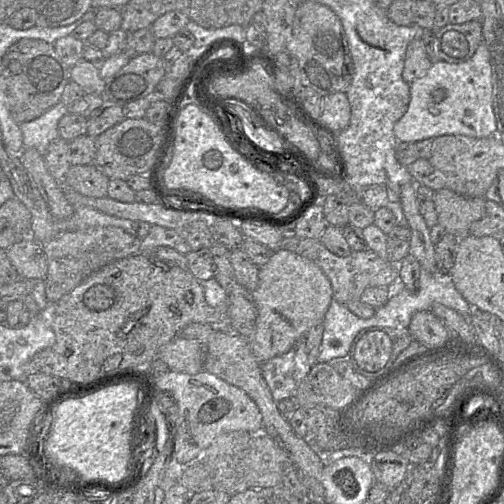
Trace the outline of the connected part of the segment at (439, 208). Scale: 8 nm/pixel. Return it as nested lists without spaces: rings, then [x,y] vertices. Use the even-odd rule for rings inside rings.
[[[446,187],[434,191],[433,200],[438,223],[458,238],[469,235],[470,225],[485,213],[485,198],[462,196]]]

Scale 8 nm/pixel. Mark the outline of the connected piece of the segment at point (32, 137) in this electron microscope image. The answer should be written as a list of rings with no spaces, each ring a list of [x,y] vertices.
[[[59,102],[34,120],[19,124],[23,149],[34,148],[42,155],[49,144],[59,137],[58,123],[69,112],[69,106]]]

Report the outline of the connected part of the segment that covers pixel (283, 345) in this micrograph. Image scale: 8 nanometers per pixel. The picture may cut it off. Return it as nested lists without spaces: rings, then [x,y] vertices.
[[[286,248],[276,249],[269,261],[259,267],[258,286],[250,292],[257,308],[257,319],[255,332],[249,341],[260,363],[288,352],[313,326],[322,323],[332,300],[331,283],[324,272],[314,262]]]

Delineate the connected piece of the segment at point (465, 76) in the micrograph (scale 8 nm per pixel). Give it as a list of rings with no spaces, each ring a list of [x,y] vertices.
[[[481,42],[469,60],[463,63],[437,61],[422,77],[411,82],[408,108],[393,131],[399,142],[411,143],[443,135],[496,136],[490,54],[485,42]]]

